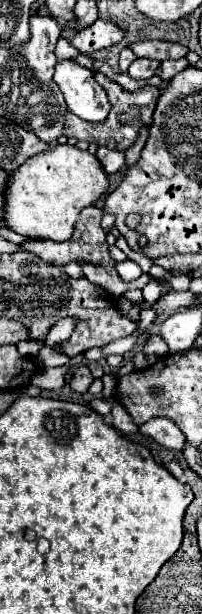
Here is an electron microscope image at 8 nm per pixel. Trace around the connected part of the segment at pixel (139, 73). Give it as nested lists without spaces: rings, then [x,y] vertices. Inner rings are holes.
[[[135,59],[135,61],[129,65],[129,71],[127,71],[127,73],[129,73],[133,79],[149,79],[149,77],[155,75],[155,71],[157,71],[159,65],[161,65],[159,61],[151,61],[151,59]]]

